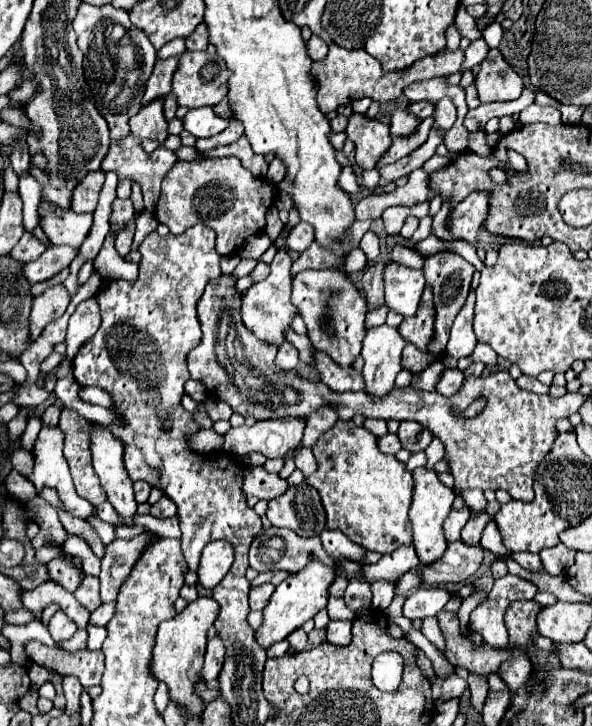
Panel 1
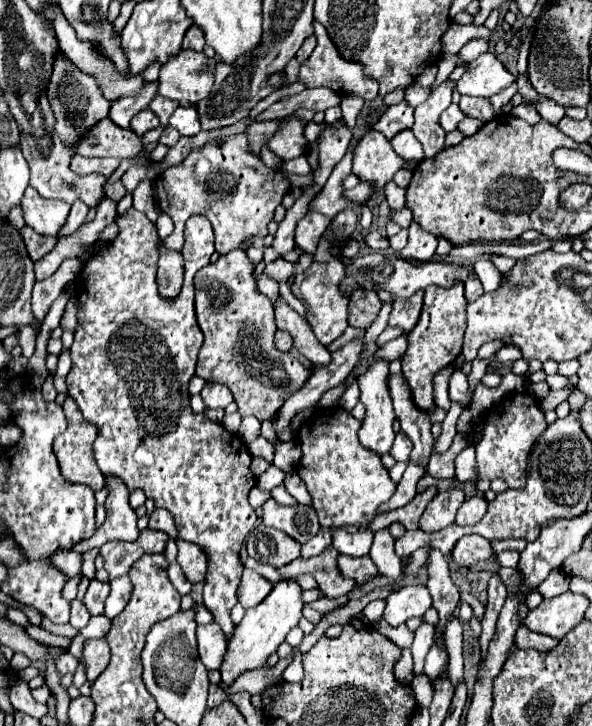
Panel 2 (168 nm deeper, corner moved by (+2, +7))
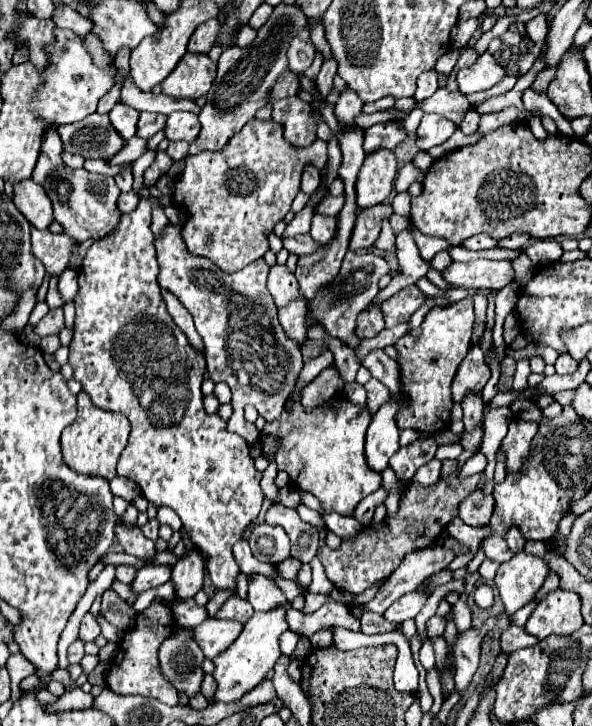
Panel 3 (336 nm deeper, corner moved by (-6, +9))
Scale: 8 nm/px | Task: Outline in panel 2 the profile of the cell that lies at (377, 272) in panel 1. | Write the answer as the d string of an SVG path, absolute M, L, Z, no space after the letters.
M362 288L354 290L348 304L348 324L360 330L368 330L370 324L376 320L380 306L382 302L376 292L362 290Z

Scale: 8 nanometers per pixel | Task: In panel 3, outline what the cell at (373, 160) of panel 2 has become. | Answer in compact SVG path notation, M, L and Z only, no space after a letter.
M376 150L376 154L366 154L356 182L358 206L370 208L384 202L394 188L396 170L396 154L392 150Z

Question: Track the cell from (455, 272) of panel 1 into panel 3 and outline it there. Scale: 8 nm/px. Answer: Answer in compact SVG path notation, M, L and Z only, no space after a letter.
M464 298L450 306L434 306L420 328L404 334L396 342L398 364L402 368L404 392L410 396L412 404L402 406L396 422L400 428L412 428L420 432L440 432L450 426L450 408L452 408L452 378L472 346L472 326L474 326L474 306L472 298Z

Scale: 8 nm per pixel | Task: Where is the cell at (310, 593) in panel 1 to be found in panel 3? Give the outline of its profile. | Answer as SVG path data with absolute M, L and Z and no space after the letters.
M278 606L268 612L254 612L254 616L244 624L244 630L236 638L236 642L228 650L224 650L224 654L214 658L214 664L216 664L214 678L218 682L216 702L240 700L248 690L256 688L266 678L268 670L282 656L280 636L286 630L288 630L288 622L286 622L286 608L284 606Z

